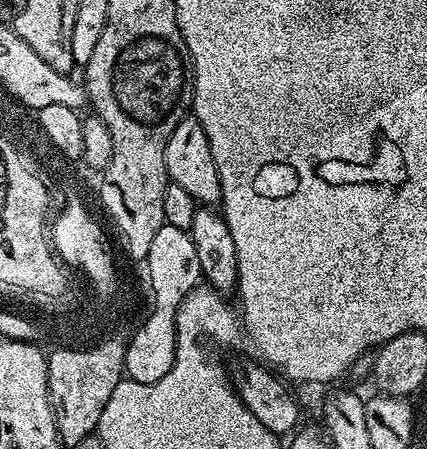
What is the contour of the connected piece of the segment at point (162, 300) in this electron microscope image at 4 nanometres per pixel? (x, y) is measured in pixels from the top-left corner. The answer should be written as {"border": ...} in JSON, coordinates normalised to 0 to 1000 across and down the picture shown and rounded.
{"border":[[[384,501],[372,508],[358,539],[351,541],[337,595],[342,595],[356,648],[356,693],[293,766],[290,831],[314,851],[365,853],[407,813],[415,777],[415,688],[426,666],[445,646],[461,641],[473,621],[464,559],[454,552],[447,521],[405,501]]]}

